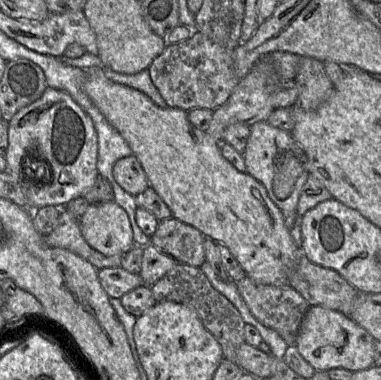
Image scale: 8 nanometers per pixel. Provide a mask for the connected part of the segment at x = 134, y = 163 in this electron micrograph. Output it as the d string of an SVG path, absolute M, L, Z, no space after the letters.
M133 154L117 160L112 172L115 181L133 196L144 192L150 186L146 173Z

